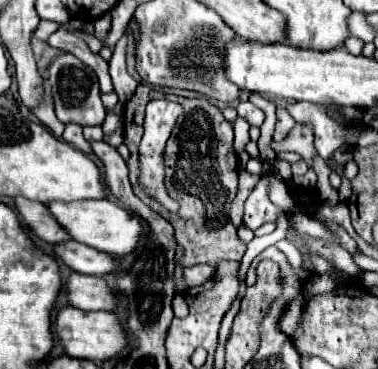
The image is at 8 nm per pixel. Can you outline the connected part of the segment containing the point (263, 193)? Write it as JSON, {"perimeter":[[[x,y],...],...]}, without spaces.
{"perimeter":[[[261,176],[255,190],[245,202],[243,222],[249,229],[255,231],[265,223],[277,224],[279,214],[281,214],[281,208],[269,200],[269,180],[267,176]]]}

